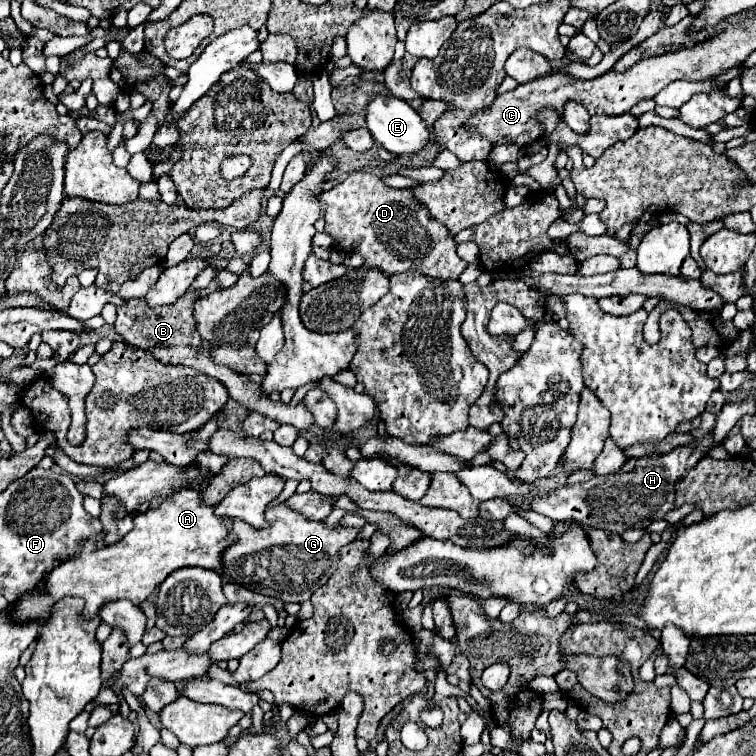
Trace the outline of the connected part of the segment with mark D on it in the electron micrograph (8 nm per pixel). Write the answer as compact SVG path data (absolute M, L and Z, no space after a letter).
M351 172L345 180L325 190L325 232L333 238L333 250L357 252L369 266L379 266L385 274L415 270L429 278L459 278L467 268L455 252L453 236L419 204L411 190L387 186L371 172Z

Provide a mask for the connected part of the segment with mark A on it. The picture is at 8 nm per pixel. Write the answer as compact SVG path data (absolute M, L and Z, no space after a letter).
M183 488L177 490L173 495L166 498L159 506L149 508L143 514L135 514L133 522L135 528L123 536L119 542L115 544L105 544L105 532L99 532L97 536L91 536L85 540L83 550L77 552L73 558L61 562L57 568L53 568L43 584L43 590L35 588L31 592L27 592L25 596L19 596L7 610L7 616L13 624L29 624L29 622L39 622L45 624L49 620L49 616L53 614L53 608L59 600L67 598L67 596L77 596L85 600L85 606L81 610L83 618L97 618L101 608L105 604L109 604L111 600L131 600L135 606L139 606L173 570L183 568L183 566L201 566L201 568L209 568L209 570L217 570L221 572L221 552L235 540L233 532L231 532L231 518L225 516L215 516L213 514L213 506L205 506L201 502L201 490L193 490L193 488Z

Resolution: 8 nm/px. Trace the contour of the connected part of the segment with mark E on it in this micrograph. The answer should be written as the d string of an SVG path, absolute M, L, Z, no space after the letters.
M377 94L367 104L365 112L367 112L365 114L365 124L367 124L373 140L379 146L387 148L395 156L419 152L431 140L427 124L421 120L421 116L403 98L397 98L397 96L393 98L393 94Z

